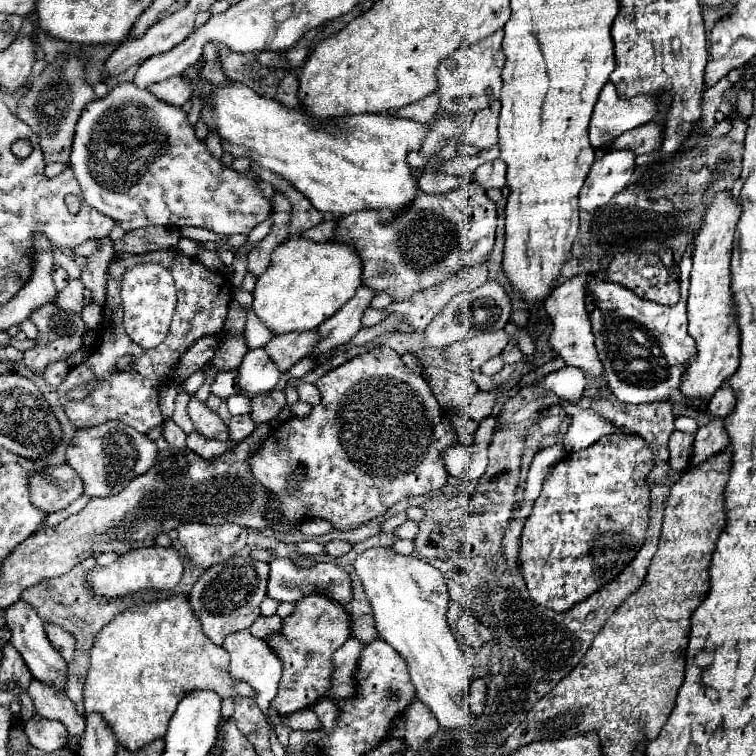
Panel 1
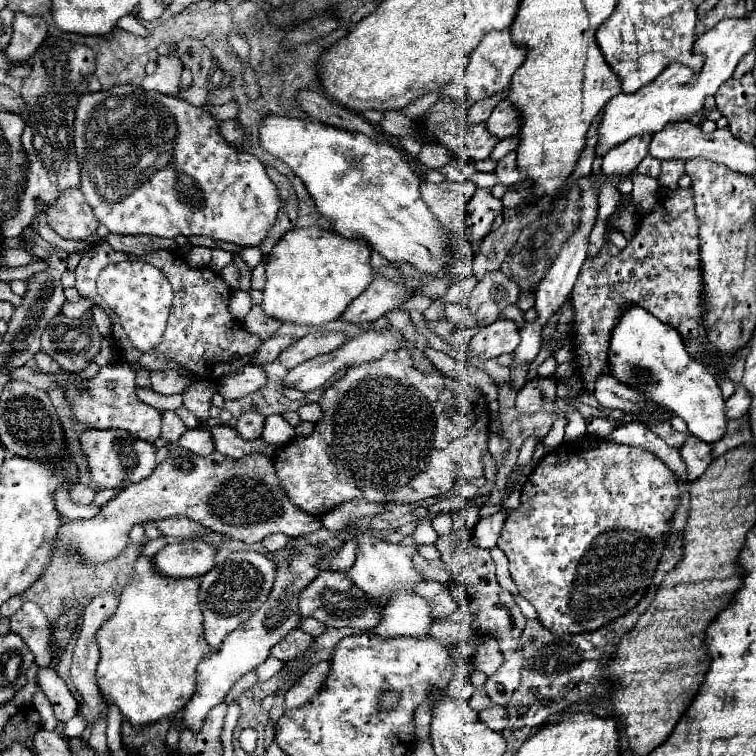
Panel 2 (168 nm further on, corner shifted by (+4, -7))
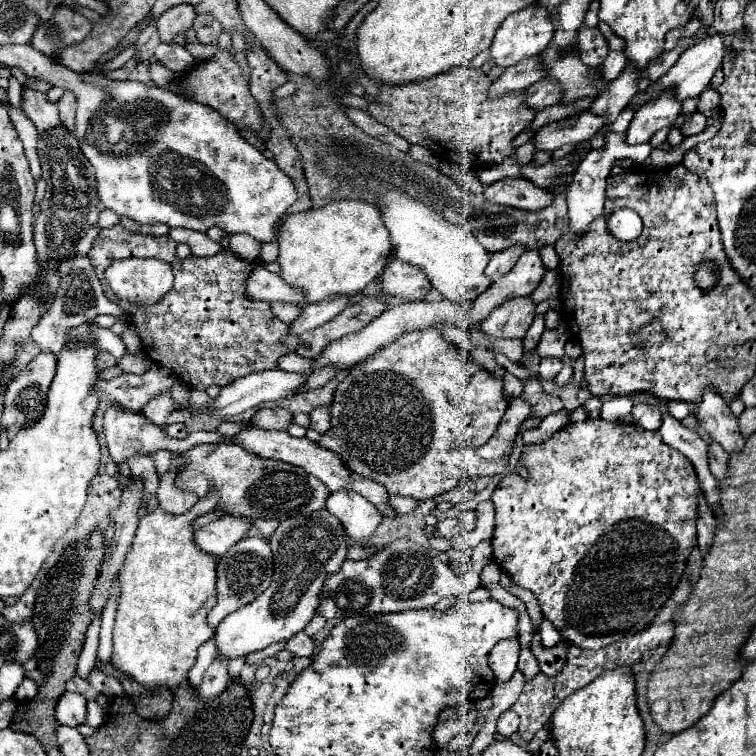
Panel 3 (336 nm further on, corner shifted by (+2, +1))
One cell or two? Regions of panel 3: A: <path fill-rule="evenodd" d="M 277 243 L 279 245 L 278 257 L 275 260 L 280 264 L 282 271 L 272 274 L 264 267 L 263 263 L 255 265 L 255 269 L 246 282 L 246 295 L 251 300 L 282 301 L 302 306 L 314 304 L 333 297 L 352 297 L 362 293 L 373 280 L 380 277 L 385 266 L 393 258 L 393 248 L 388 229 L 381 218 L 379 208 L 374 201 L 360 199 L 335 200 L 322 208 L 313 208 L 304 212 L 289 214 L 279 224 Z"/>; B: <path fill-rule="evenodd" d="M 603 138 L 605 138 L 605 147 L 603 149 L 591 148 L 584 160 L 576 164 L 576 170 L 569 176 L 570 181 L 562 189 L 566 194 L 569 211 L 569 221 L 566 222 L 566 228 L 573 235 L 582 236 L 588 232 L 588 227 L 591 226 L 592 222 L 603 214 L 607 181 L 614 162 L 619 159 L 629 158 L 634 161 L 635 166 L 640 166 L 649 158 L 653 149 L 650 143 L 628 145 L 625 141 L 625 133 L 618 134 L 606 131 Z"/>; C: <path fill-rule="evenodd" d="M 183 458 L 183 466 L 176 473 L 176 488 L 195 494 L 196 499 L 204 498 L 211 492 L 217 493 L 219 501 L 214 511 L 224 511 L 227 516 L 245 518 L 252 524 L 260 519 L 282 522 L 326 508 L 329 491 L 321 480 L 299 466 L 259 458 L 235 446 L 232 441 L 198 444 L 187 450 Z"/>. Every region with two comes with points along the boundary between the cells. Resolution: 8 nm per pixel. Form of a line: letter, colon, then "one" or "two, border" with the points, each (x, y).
A: two, border (280, 275), (279, 277), (294, 288), (305, 302)
B: one
C: one

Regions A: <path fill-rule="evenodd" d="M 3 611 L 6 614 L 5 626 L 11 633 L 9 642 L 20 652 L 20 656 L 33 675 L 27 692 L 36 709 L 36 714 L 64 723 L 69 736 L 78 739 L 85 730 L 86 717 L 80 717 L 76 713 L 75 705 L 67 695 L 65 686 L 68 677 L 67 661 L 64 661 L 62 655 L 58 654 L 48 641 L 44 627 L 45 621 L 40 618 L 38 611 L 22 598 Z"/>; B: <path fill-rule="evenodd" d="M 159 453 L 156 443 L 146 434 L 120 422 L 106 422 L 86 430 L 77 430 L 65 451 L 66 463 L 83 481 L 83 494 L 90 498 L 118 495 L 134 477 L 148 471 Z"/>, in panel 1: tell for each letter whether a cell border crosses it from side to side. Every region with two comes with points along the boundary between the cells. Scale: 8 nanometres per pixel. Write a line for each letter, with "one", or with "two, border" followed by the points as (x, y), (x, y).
A: two, border (33, 678), (35, 677), (47, 684), (53, 685), (59, 690), (65, 689)
B: one

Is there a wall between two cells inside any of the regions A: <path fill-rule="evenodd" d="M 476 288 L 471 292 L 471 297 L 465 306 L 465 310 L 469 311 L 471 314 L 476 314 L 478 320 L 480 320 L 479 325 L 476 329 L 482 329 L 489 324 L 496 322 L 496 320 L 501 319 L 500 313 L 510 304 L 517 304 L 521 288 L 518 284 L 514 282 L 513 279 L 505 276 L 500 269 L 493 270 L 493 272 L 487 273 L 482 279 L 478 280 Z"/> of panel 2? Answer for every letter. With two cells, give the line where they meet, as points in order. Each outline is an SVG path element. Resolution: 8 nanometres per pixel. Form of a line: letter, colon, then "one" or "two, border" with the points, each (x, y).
A: one

